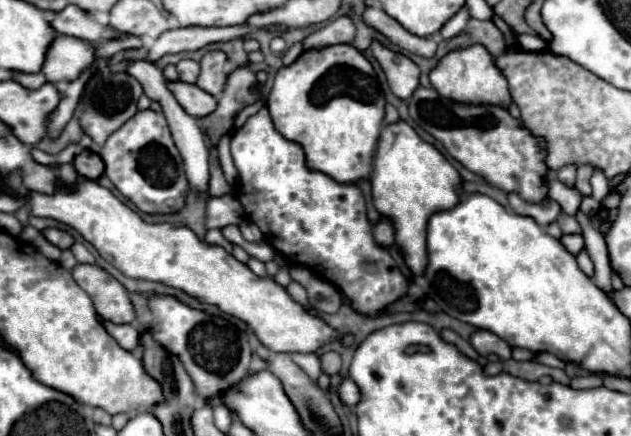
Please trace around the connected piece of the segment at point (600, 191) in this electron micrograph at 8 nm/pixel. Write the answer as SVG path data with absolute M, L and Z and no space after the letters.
M594 170L592 178L590 178L590 184L592 184L592 196L594 196L598 202L610 192L610 188L608 188L608 178L606 178L600 170Z

